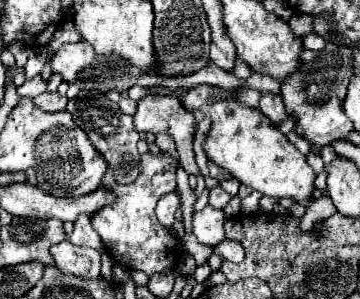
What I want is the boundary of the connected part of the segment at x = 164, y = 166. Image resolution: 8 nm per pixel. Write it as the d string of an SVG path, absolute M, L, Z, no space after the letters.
M145 153L141 155L139 161L139 177L131 185L121 185L113 179L113 173L107 171L105 175L105 187L113 187L121 199L113 203L113 207L103 207L93 215L91 225L99 233L105 251L117 261L121 266L129 270L141 270L149 277L153 273L169 273L176 267L179 260L177 248L179 241L171 237L167 227L161 227L161 223L155 217L155 205L159 197L175 191L175 161L167 155L151 155Z

